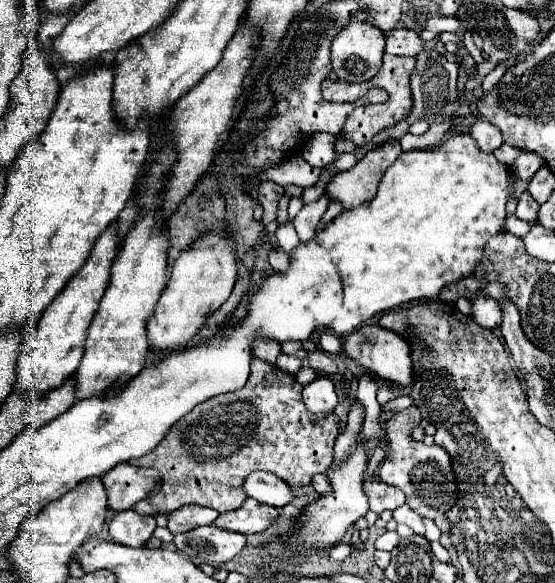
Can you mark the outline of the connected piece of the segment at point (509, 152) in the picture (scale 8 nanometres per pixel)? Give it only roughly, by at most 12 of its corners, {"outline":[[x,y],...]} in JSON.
{"outline":[[501,145],[493,155],[509,169],[509,181],[515,183],[511,165],[519,151],[511,145]]}

